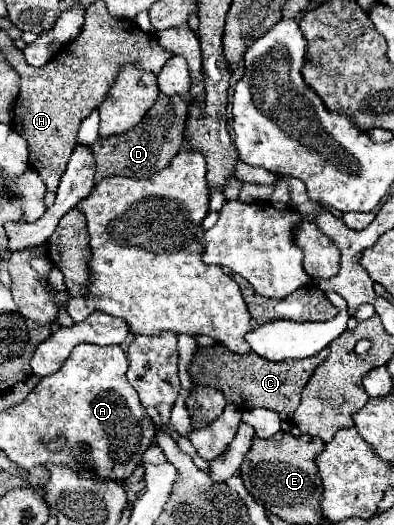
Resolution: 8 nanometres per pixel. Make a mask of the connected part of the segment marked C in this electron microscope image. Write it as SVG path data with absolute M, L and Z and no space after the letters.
M222 344L212 348L198 348L190 362L190 378L200 380L206 386L218 388L230 404L236 404L240 410L250 410L256 406L274 410L280 414L280 420L290 422L294 410L300 404L300 392L310 380L312 372L326 360L328 348L318 352L314 358L290 360L290 362L266 362L258 354L234 354Z

